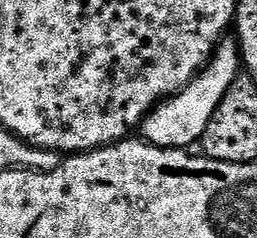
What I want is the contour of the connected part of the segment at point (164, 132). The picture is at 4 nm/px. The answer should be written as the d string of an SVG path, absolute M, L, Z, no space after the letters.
M223 40L218 43L207 66L190 81L190 83L172 97L158 103L142 122L140 134L149 145L160 146L163 150L180 150L201 143L204 132L208 128L208 120L212 120L212 112L220 108L220 100L224 100L224 92L232 88L232 80L240 72L240 55L237 41Z

